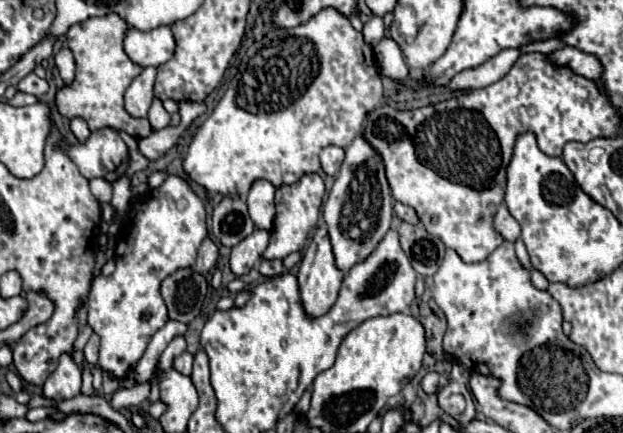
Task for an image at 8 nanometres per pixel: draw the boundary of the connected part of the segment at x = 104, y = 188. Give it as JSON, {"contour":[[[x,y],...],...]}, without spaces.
{"contour":[[[95,179],[95,181],[89,181],[89,185],[91,185],[91,193],[95,195],[95,199],[99,203],[111,201],[111,183],[107,183],[103,179]]]}

